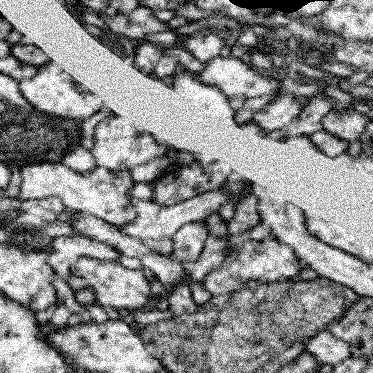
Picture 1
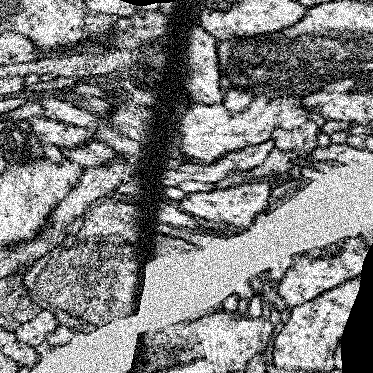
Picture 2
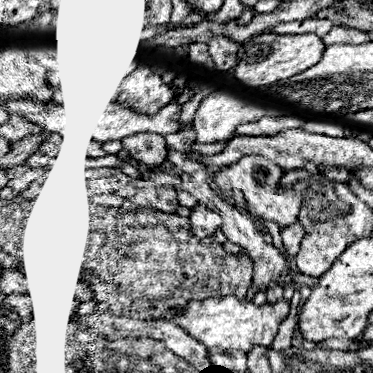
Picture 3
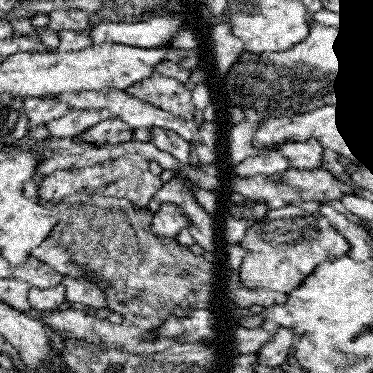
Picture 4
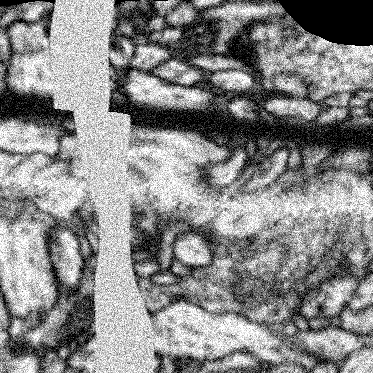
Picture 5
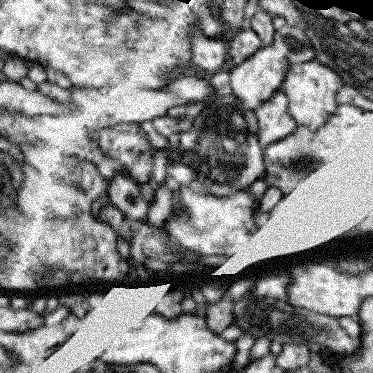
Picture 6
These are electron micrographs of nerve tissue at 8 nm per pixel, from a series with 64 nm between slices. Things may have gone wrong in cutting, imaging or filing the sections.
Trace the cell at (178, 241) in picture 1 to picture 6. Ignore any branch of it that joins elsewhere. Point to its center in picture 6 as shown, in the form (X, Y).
(128, 195)

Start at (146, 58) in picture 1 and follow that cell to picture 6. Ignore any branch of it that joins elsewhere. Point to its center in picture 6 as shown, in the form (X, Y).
(262, 23)

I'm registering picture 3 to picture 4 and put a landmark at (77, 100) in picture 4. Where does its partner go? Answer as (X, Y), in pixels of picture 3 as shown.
(13, 113)

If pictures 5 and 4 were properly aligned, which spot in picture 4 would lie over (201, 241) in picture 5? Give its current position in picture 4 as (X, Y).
(159, 208)

